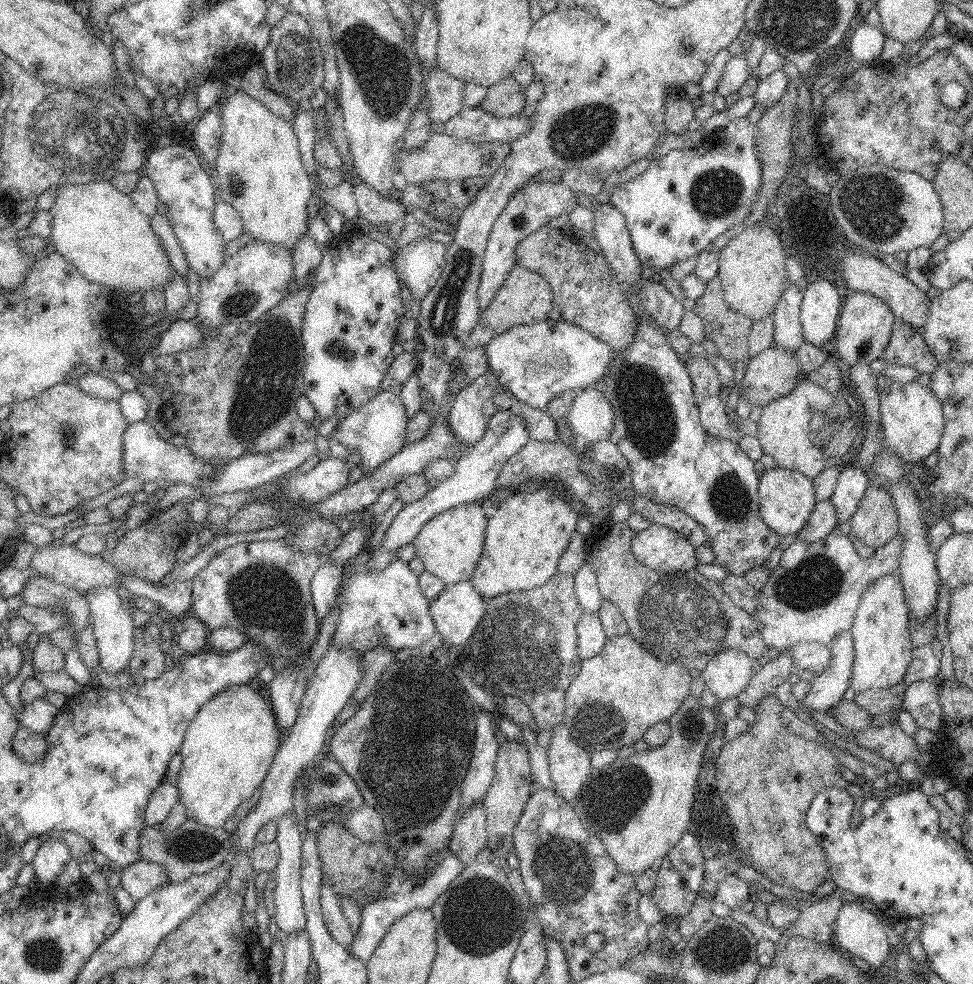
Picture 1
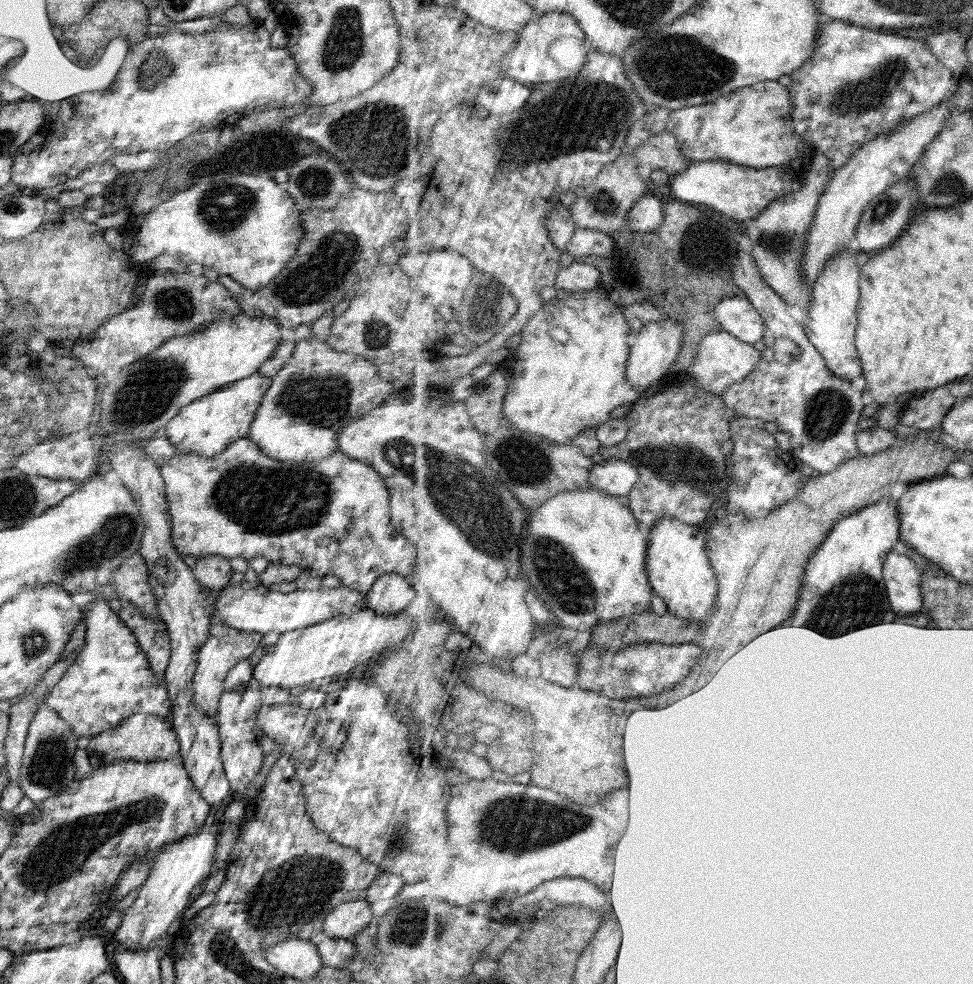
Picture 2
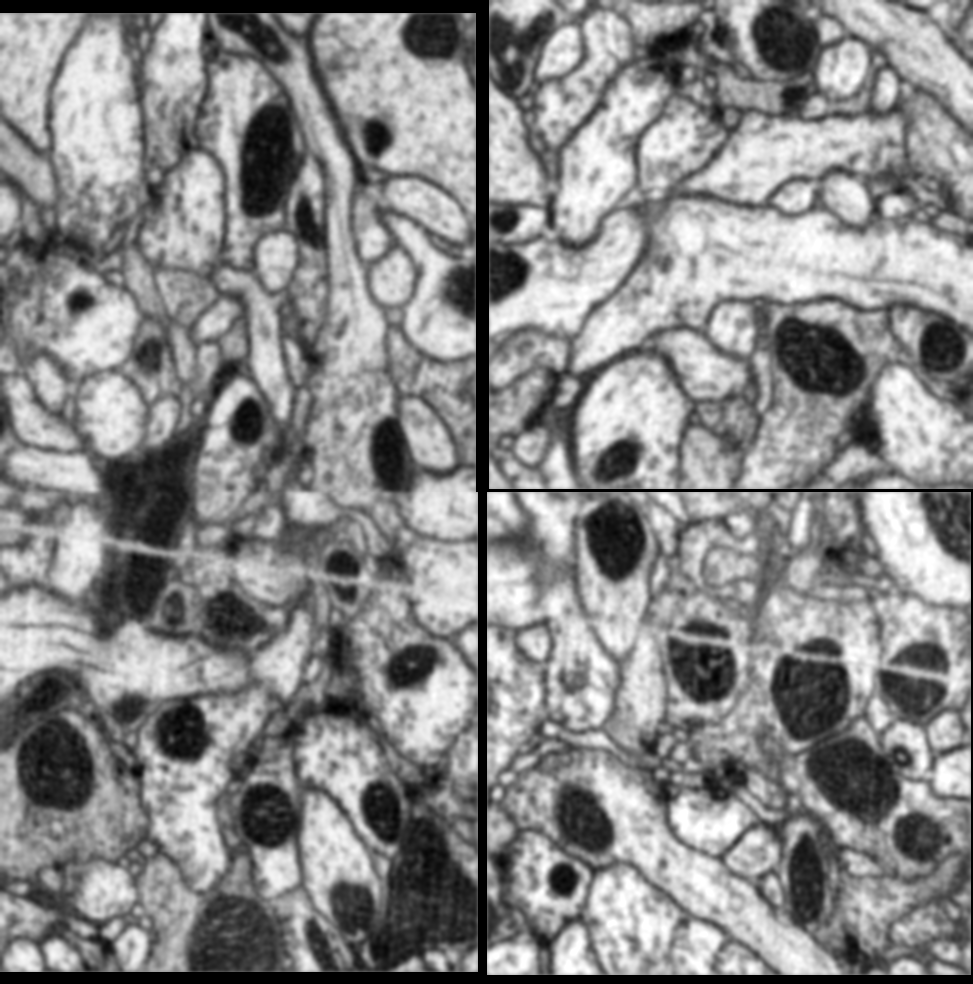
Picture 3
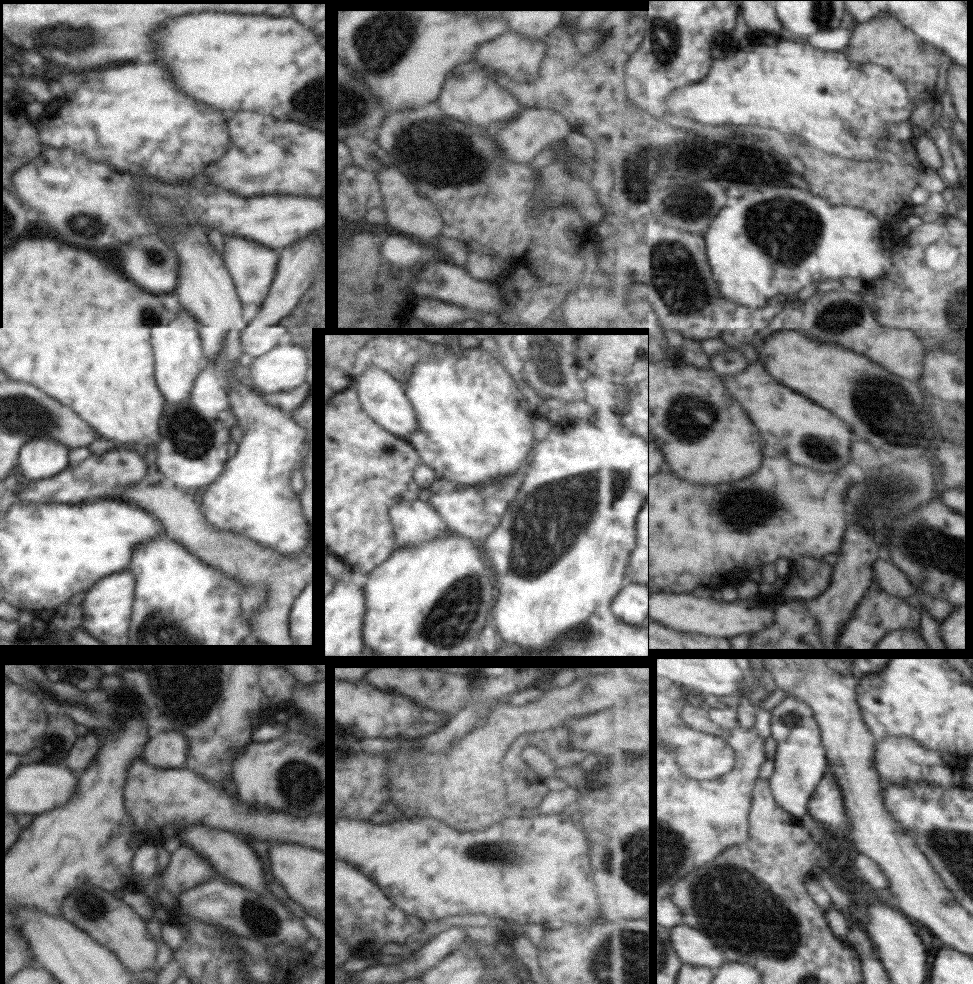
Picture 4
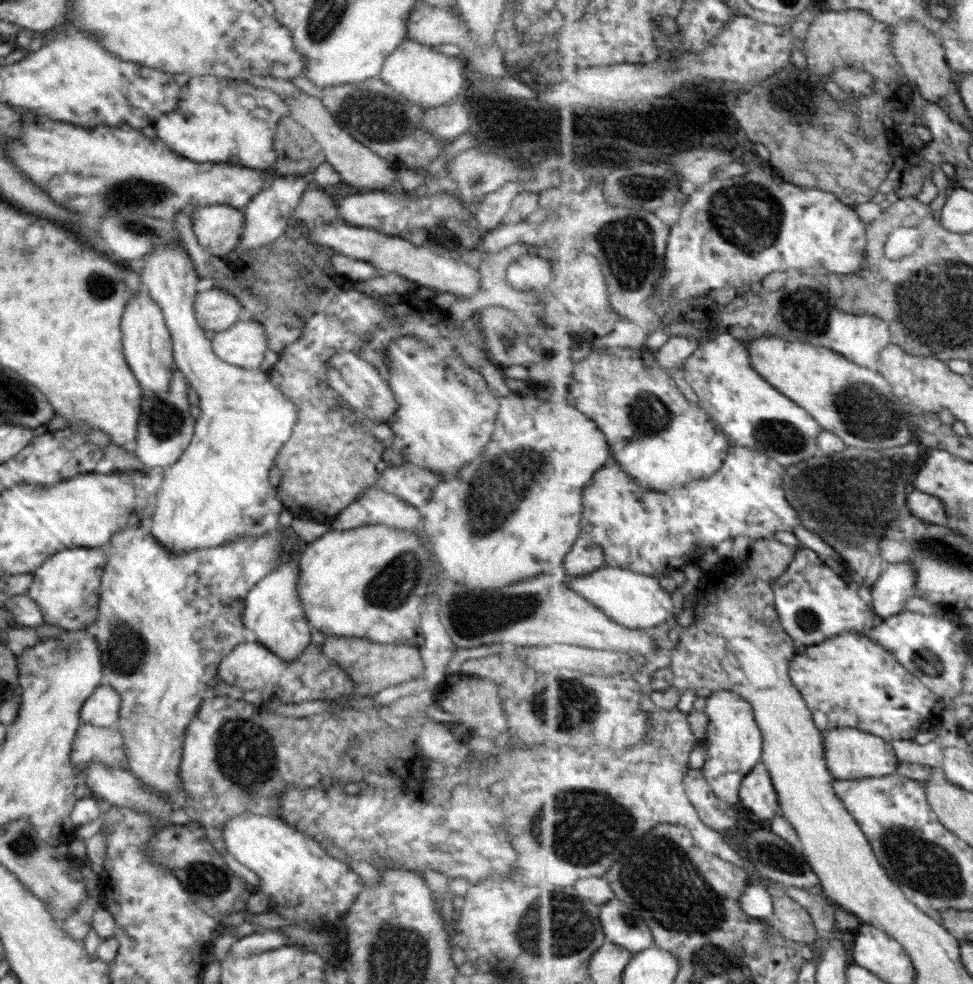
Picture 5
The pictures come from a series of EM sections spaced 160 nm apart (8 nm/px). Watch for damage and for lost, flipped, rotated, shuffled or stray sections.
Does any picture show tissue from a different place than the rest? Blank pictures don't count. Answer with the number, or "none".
1

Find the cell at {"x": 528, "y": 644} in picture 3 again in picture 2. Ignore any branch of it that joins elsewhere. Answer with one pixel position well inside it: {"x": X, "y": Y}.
{"x": 388, "y": 594}

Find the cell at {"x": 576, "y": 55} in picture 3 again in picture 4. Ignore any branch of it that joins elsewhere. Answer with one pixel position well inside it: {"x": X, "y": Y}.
{"x": 39, "y": 459}

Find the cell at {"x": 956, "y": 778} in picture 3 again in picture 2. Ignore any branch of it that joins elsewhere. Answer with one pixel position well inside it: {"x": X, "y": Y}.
{"x": 294, "y": 960}

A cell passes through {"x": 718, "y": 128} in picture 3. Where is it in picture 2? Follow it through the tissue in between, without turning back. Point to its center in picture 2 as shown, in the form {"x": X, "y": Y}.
{"x": 902, "y": 578}

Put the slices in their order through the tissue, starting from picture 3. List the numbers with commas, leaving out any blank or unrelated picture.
3, 5, 4, 2

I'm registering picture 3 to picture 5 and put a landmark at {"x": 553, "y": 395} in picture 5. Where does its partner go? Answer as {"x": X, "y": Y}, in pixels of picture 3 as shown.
{"x": 387, "y": 579}

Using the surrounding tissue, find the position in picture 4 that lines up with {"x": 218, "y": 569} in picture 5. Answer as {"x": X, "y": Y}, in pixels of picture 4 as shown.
{"x": 256, "y": 592}

